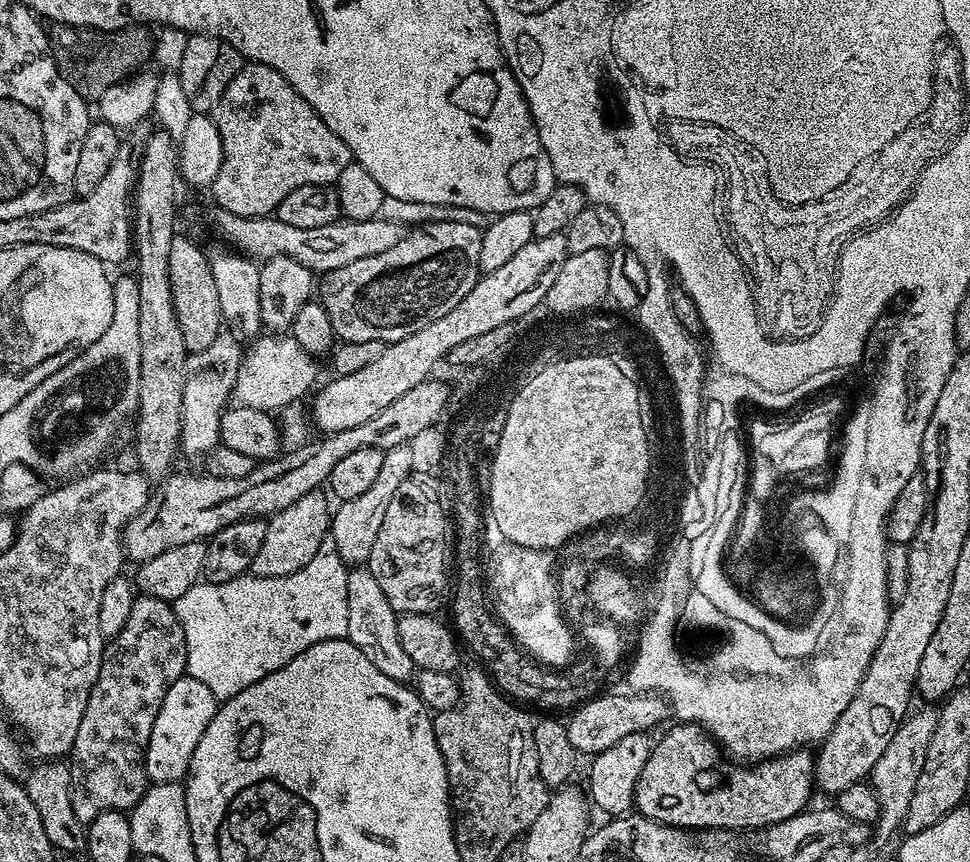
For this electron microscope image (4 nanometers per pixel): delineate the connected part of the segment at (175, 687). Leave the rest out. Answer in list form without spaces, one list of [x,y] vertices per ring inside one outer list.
[[[185,674],[168,687],[144,751],[144,769],[152,784],[174,784],[187,777],[194,746],[198,746],[202,734],[206,734],[206,726],[210,726],[217,707],[216,696],[210,694],[206,682],[198,682],[198,678]]]

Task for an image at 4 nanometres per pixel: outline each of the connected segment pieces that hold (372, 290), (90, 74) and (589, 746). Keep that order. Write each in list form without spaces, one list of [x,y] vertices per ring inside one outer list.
[[[457,218],[455,220],[434,220],[430,224],[413,227],[405,235],[404,239],[398,242],[398,246],[386,250],[384,254],[374,254],[370,258],[358,258],[358,262],[350,262],[350,266],[342,266],[342,270],[323,273],[321,280],[324,281],[321,284],[319,281],[318,284],[318,299],[320,305],[326,310],[326,314],[330,314],[332,331],[341,341],[374,342],[375,340],[383,340],[385,345],[393,344],[395,340],[406,338],[406,334],[414,334],[414,330],[422,330],[422,326],[434,322],[434,318],[442,318],[442,314],[447,314],[449,310],[454,310],[454,306],[458,306],[458,302],[462,302],[462,298],[466,298],[466,294],[470,294],[470,290],[474,290],[477,280],[482,275],[480,271],[481,254],[482,232],[479,227],[476,229],[474,225],[467,224],[463,218]]]
[[[132,24],[113,32],[98,34],[94,28],[72,28],[64,30],[60,37],[51,41],[52,57],[58,66],[60,76],[78,90],[83,100],[99,101],[110,86],[127,80],[129,76],[141,71],[147,60],[154,56],[154,32],[151,27]]]
[[[629,694],[630,696],[596,696],[593,700],[585,699],[571,713],[574,724],[567,724],[570,734],[570,743],[576,747],[577,753],[595,754],[614,746],[626,734],[635,732],[648,732],[655,724],[664,720],[666,704],[656,694]]]

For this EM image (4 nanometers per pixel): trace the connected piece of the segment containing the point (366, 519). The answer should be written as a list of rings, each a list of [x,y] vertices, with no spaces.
[[[407,443],[387,449],[382,458],[382,470],[378,473],[377,480],[360,497],[343,501],[332,512],[330,535],[346,565],[367,565],[370,550],[374,550],[374,542],[380,538],[382,518],[386,518],[386,510],[390,506],[390,498],[394,498],[394,490],[398,490],[398,486],[402,486],[402,482],[406,482],[406,478],[413,475],[417,467],[412,447],[411,443]]]

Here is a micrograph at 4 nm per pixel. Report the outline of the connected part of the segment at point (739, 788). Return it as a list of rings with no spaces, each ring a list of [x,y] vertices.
[[[691,722],[673,723],[673,728],[665,734],[661,740],[657,739],[652,746],[650,758],[646,758],[646,766],[642,766],[642,774],[638,774],[636,783],[636,796],[634,799],[634,808],[637,813],[651,820],[656,820],[659,824],[669,824],[671,828],[687,828],[689,830],[737,830],[736,828],[769,828],[771,824],[786,822],[786,818],[794,818],[799,812],[805,811],[809,807],[812,792],[814,793],[814,756],[808,753],[808,750],[793,750],[778,756],[769,756],[751,766],[741,766],[739,763],[731,762],[727,764],[724,761],[725,753],[720,744],[708,734],[699,724]]]

